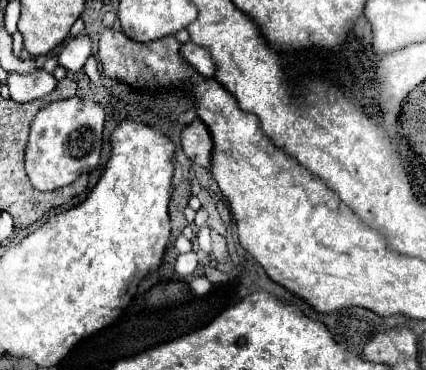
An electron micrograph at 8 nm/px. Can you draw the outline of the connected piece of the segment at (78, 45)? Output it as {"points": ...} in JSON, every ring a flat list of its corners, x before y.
{"points":[[82,34,76,36,72,40,68,40,60,52,58,52,58,64,70,72,78,72,84,68,88,56,92,54,92,40,90,34]]}

